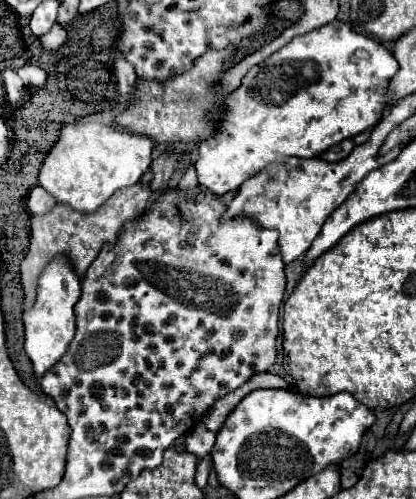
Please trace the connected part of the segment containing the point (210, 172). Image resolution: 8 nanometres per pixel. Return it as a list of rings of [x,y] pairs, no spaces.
[[[333,20],[303,36],[295,36],[287,46],[271,54],[265,62],[253,66],[243,84],[223,102],[223,120],[215,138],[197,148],[197,178],[207,190],[223,196],[239,190],[239,186],[259,174],[267,164],[283,162],[291,156],[313,158],[329,146],[353,138],[355,134],[375,126],[383,114],[383,90],[399,70],[395,56],[379,42],[353,32],[347,24]]]

